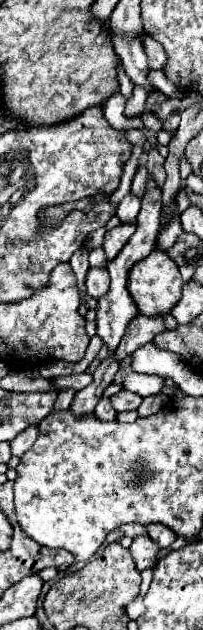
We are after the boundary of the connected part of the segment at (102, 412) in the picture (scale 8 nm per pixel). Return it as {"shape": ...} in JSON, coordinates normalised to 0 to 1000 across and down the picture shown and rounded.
{"shape":[[[493,633],[493,640],[473,643],[473,652],[463,652],[463,659],[483,662],[483,665],[502,665],[502,668],[562,668],[571,665],[571,656],[562,656],[562,649],[552,649],[552,643],[542,643],[542,637],[532,633]]]}

